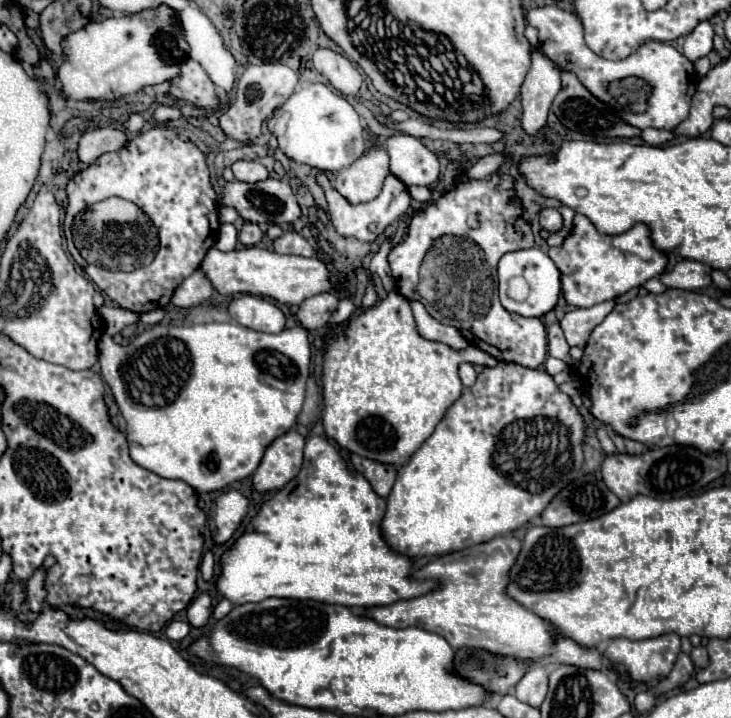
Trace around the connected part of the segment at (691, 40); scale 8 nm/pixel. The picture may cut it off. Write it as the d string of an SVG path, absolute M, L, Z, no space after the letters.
M709 20L699 22L691 34L685 36L685 44L683 44L683 54L695 62L697 58L703 58L705 54L709 54L713 50L713 26Z

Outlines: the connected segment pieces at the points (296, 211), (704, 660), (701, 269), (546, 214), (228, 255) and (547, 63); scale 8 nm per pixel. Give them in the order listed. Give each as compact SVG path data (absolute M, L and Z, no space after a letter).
M267 178L263 182L247 184L247 182L227 182L221 194L221 206L233 206L243 220L255 224L291 224L301 218L301 208L291 186L277 178Z
M697 646L697 648L693 648L693 652L691 652L691 660L693 660L693 664L695 664L697 668L705 668L705 666L709 664L707 650L705 650L703 646Z
M681 260L673 266L673 270L667 270L659 276L659 280L667 288L677 290L703 290L711 286L711 268L695 262L695 260Z
M545 208L541 212L539 222L541 222L541 228L547 230L547 232L557 232L563 226L563 218L561 218L561 214L555 208Z
M211 248L201 262L201 270L213 284L213 288L223 294L253 294L253 296L267 296L279 304L299 306L303 300L329 292L329 272L323 262L317 258L303 258L303 256L285 256L277 254L267 248L243 248L233 252L221 252Z
M537 48L533 50L531 60L531 70L521 86L523 130L527 134L535 134L545 126L551 102L561 90L561 70Z

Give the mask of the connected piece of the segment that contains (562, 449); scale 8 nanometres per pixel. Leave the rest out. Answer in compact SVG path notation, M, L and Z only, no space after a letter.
M509 362L485 368L477 376L477 382L465 388L461 398L453 402L445 418L413 458L399 468L381 520L385 544L407 558L425 558L465 550L521 528L537 518L551 498L577 476L583 464L583 436L585 422L579 410L547 372Z

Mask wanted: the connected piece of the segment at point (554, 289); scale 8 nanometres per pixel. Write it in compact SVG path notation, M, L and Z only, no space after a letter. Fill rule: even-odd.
M529 248L529 250L517 250L517 252L507 252L501 260L499 260L499 296L501 296L501 304L509 310L509 312L517 312L521 316L545 316L549 310L553 310L553 306L557 304L559 296L561 296L561 282L559 282L559 270L553 264L553 260L539 248ZM513 276L523 276L529 284L529 296L523 302L515 302L507 296L507 284Z

